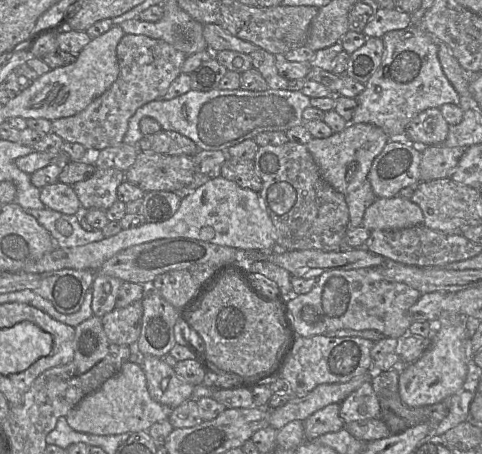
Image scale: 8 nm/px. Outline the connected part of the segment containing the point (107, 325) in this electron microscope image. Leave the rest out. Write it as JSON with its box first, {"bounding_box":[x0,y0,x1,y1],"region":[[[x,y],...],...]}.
{"bounding_box":[101,301,141,345],"region":[[[135,301],[123,308],[114,308],[101,317],[102,326],[108,339],[117,345],[136,343],[141,330],[141,301]]]}

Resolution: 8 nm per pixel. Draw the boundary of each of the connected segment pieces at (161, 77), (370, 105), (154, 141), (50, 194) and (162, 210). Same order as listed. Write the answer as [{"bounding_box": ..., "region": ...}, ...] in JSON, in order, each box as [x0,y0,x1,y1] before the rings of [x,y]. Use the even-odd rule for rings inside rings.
[{"bounding_box":[51,34,187,154],"region":[[[125,34],[119,41],[116,52],[119,75],[115,82],[81,112],[73,116],[51,120],[53,133],[59,135],[66,142],[82,144],[90,154],[123,142],[129,120],[136,110],[148,102],[159,99],[167,92],[171,83],[181,73],[187,57],[186,54],[161,39],[135,34]]]},{"bounding_box":[352,26,460,138],"region":[[[421,26],[393,30],[381,38],[384,51],[381,63],[365,84],[364,90],[355,98],[357,107],[352,123],[368,123],[381,128],[389,138],[403,138],[409,122],[419,113],[430,108],[440,108],[444,104],[460,104],[460,96],[445,76],[438,59],[437,41]]]},{"bounding_box":[138,130,198,156],"region":[[[161,130],[157,133],[144,135],[138,143],[139,151],[155,152],[165,155],[195,156],[198,146],[190,138],[176,131]]]},{"bounding_box":[40,182,82,215],"region":[[[56,182],[41,189],[40,199],[44,205],[54,211],[63,214],[79,215],[82,213],[82,206],[73,186]]]},{"bounding_box":[142,191,182,222],"region":[[[150,191],[142,198],[143,216],[147,222],[163,222],[171,218],[180,207],[182,195],[171,191]]]}]

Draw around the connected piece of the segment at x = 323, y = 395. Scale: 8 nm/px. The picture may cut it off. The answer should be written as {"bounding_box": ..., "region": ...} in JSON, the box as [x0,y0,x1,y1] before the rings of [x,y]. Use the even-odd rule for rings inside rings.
{"bounding_box":[269,371,371,430],"region":[[[370,371],[347,382],[320,384],[303,396],[291,396],[283,406],[271,409],[269,426],[279,430],[291,421],[304,421],[329,404],[341,403],[367,381],[371,381]]]}

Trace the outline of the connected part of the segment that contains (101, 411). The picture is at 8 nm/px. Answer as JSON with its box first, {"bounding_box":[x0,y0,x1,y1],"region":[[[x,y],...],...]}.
{"bounding_box":[66,361,172,435],"region":[[[126,361],[117,373],[72,408],[66,415],[66,421],[73,430],[78,432],[116,435],[147,431],[155,422],[168,419],[172,409],[151,398],[146,386],[146,377],[140,365]]]}

